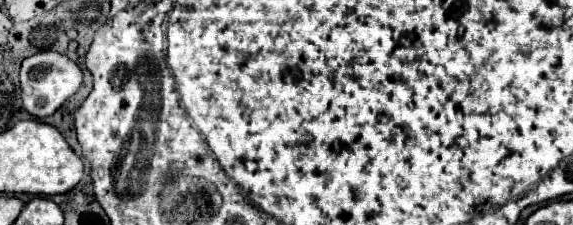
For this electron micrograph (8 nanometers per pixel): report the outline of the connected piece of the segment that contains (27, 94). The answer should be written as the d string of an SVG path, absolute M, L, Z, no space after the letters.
M39 52L23 60L21 66L21 100L23 108L35 118L51 116L67 98L71 98L83 82L81 68L59 52Z

